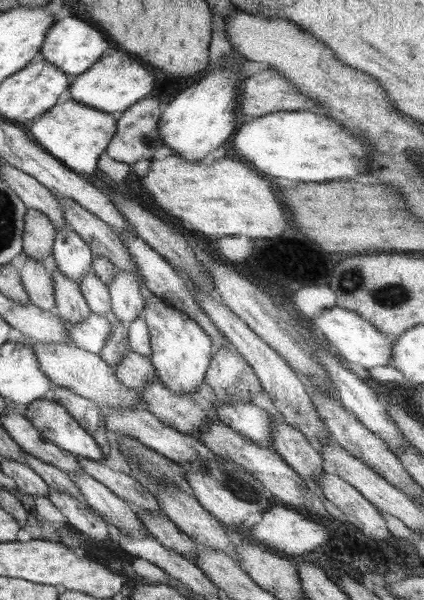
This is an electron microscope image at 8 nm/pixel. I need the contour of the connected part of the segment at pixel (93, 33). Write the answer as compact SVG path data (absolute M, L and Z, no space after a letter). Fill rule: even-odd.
M75 16L65 17L62 20L55 21L55 24L49 28L45 34L45 42L41 44L39 57L53 63L53 66L59 67L70 78L79 76L87 72L101 57L105 56L113 46L109 38L92 23L79 20Z

